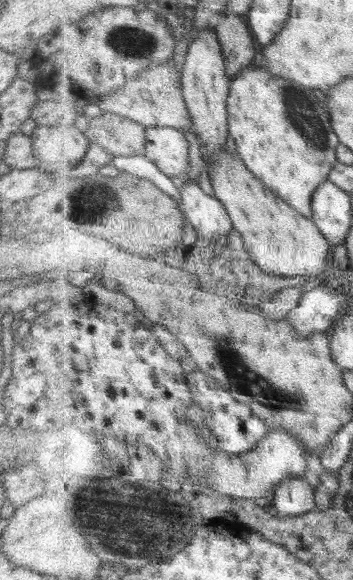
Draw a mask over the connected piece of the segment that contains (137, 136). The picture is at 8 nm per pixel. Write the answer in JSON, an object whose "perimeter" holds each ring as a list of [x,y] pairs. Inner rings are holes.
{"perimeter":[[[88,112],[84,122],[90,143],[101,145],[115,156],[146,153],[148,128],[117,113]]]}

